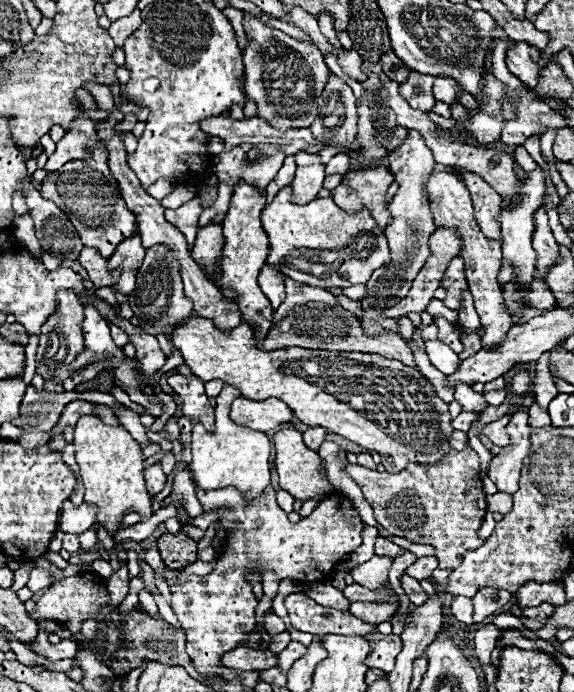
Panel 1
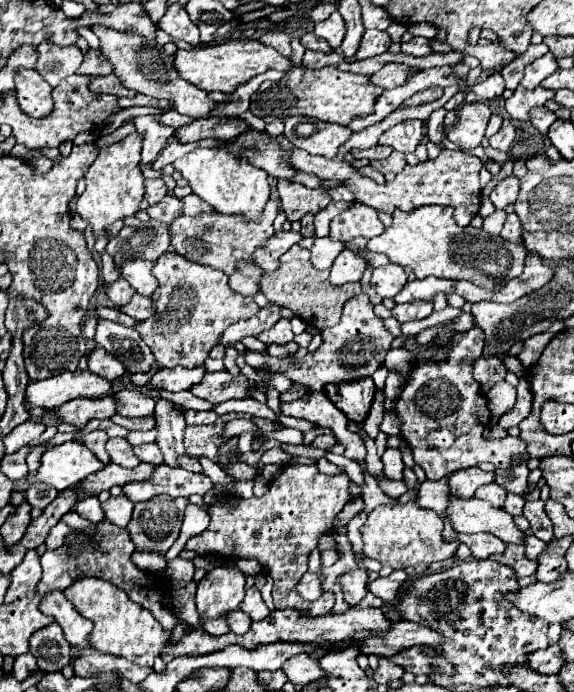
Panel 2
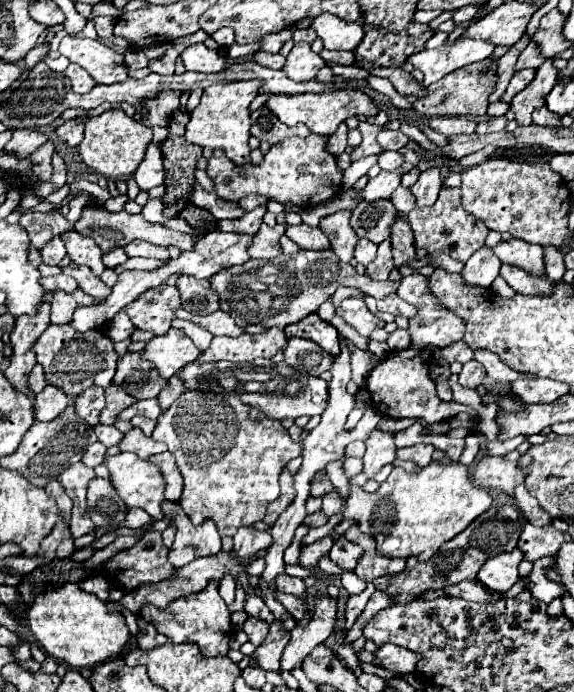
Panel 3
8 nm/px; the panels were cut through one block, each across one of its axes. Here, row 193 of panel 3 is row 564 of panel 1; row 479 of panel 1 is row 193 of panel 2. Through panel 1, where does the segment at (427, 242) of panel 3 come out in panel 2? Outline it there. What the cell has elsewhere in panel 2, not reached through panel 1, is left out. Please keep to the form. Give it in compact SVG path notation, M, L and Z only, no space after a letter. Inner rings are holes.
M461 60L453 67L454 73L462 78L460 84L450 86L444 89L443 95L440 99L433 101L432 104L420 104L420 106L406 106L406 108L398 108L394 110L392 114L388 114L382 122L362 130L362 132L356 132L350 136L350 142L346 142L338 156L328 160L328 158L322 158L322 156L310 156L308 152L302 152L298 148L294 148L284 136L278 136L280 144L286 148L286 150L292 150L292 156L290 156L290 164L302 172L308 172L308 174L314 174L322 180L336 180L336 182L344 182L344 186L356 196L358 202L362 204L368 204L376 210L384 210L388 214L394 212L394 208L402 208L404 212L410 212L418 206L424 206L424 204L442 204L442 206L452 206L454 208L454 220L458 226L468 226L470 220L478 214L478 208L480 208L480 182L478 182L478 172L482 170L482 162L478 156L474 154L468 154L468 152L462 152L462 150L442 150L440 156L436 160L426 160L426 162L420 162L416 166L410 166L406 164L404 170L400 174L396 174L396 178L392 182L386 182L386 184L376 184L372 178L366 178L362 176L354 166L350 166L348 162L344 162L344 154L350 152L352 148L370 148L370 146L376 146L380 134L388 128L392 128L394 124L406 120L406 118L420 118L420 120L426 120L430 116L432 110L443 107L454 94L456 94L460 87L465 84L467 75L470 68Z

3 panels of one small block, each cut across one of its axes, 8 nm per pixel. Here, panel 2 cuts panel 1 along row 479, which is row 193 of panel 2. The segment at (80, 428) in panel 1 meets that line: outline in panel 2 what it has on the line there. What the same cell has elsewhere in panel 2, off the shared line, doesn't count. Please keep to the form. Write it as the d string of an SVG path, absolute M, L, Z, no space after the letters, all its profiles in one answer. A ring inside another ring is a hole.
M134 132L134 134L126 136L122 142L102 148L98 152L96 160L92 162L92 166L88 166L88 170L84 174L86 190L78 198L76 212L82 216L82 220L88 222L88 226L92 226L94 238L108 236L106 228L110 224L114 224L118 218L134 216L140 210L140 202L144 198L144 184L142 184L144 176L140 170L140 148L142 148L140 134Z

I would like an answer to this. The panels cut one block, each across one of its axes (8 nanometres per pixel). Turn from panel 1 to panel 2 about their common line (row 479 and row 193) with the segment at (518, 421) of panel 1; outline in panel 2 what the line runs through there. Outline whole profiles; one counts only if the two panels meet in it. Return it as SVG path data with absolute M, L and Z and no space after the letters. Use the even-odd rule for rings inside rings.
M508 176L500 180L494 190L490 192L490 200L494 202L496 208L506 208L508 204L514 204L520 192L520 180L516 176Z

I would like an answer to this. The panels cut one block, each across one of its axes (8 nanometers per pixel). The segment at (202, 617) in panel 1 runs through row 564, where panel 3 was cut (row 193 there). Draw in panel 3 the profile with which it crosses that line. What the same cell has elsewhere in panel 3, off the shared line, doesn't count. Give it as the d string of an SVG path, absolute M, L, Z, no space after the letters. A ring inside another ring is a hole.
M310 134L306 138L286 138L282 144L270 146L260 164L236 166L226 158L224 152L214 152L208 160L206 174L214 182L214 192L218 198L228 202L238 202L248 194L260 194L274 198L280 204L294 202L296 206L310 208L334 198L340 190L342 170L336 166L336 158L326 152L328 136Z

